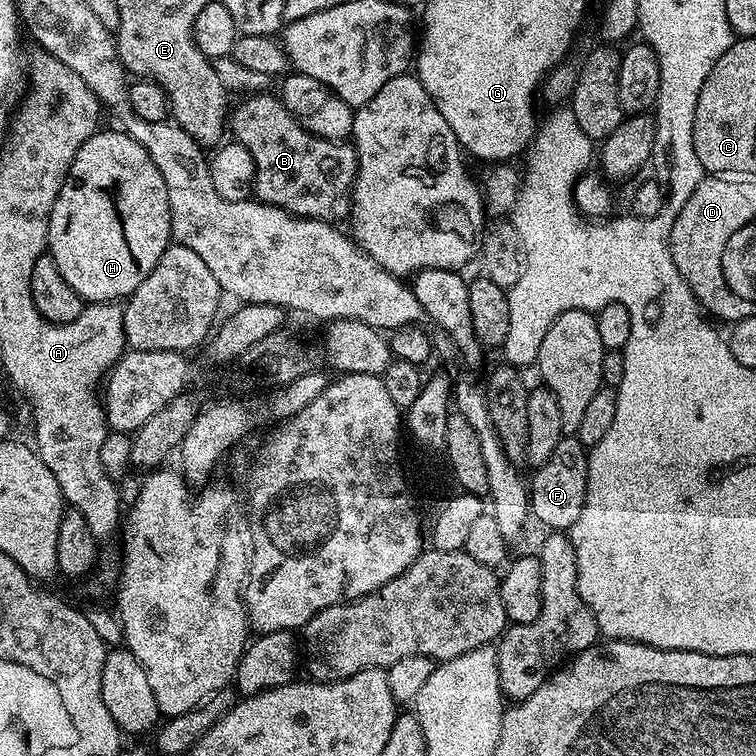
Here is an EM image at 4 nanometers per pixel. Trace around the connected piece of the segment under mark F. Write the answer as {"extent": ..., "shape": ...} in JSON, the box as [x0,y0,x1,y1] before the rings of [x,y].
{"extent":[530,435,589,530],"shape":[[[565,435],[554,446],[554,454],[545,464],[539,465],[536,472],[530,476],[530,512],[540,524],[545,524],[548,530],[571,530],[574,522],[578,522],[578,514],[582,514],[586,502],[586,482],[588,481],[588,454],[589,449],[585,448],[582,441],[576,439],[575,435]]]}

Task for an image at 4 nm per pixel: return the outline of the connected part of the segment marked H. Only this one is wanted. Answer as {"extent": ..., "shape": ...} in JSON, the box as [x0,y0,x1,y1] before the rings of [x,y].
{"extent":[47,130,172,302],"shape":[[[97,130],[89,140],[82,142],[82,146],[70,166],[68,176],[62,182],[62,190],[54,202],[54,210],[50,210],[50,226],[48,227],[47,251],[51,255],[52,261],[58,266],[58,274],[62,274],[66,286],[70,286],[70,290],[74,290],[85,302],[120,302],[131,296],[132,292],[138,290],[140,283],[150,274],[150,270],[154,270],[154,266],[158,266],[158,258],[162,258],[162,254],[172,240],[170,198],[166,194],[166,182],[162,178],[162,174],[158,174],[158,166],[154,166],[154,158],[150,158],[150,154],[146,154],[146,150],[142,146],[138,146],[138,142],[134,142],[134,138],[130,138],[126,133],[119,130],[104,131]]]}

